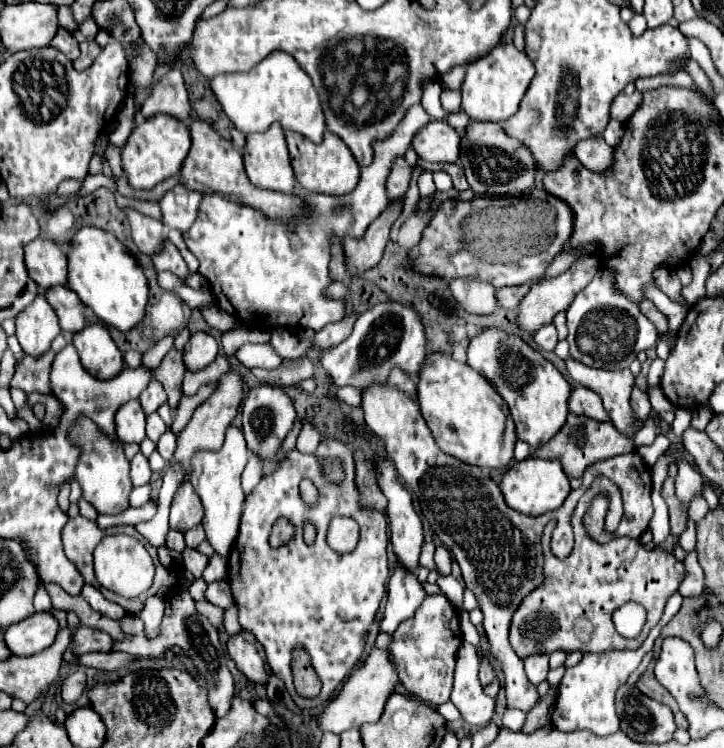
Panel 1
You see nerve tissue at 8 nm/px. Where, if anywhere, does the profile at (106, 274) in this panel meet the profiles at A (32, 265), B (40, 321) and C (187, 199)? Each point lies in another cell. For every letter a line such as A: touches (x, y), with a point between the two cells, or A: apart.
A: touches (66, 265)
B: apart
C: apart

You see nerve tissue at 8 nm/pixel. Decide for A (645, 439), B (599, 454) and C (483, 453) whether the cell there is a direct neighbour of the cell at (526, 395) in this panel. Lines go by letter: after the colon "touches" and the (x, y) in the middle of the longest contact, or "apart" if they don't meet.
A: apart
B: touches (553, 434)
C: touches (480, 374)

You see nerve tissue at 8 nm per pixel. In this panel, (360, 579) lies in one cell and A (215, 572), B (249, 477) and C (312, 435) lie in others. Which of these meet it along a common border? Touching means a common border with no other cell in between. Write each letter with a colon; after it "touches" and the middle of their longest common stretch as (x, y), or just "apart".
A: touches (228, 568)
B: touches (254, 487)
C: touches (308, 453)

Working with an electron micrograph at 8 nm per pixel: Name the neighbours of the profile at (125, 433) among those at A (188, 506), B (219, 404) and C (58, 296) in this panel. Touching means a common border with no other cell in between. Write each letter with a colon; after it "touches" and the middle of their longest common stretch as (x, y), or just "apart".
A: apart
B: apart
C: apart

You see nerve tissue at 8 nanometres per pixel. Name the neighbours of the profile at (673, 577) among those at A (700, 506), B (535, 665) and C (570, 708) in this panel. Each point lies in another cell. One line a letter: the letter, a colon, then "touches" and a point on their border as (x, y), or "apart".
A: apart
B: touches (536, 653)
C: touches (605, 650)

